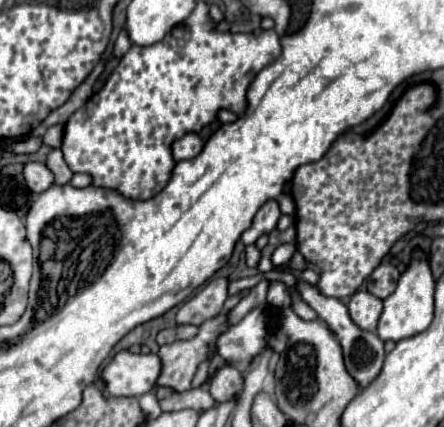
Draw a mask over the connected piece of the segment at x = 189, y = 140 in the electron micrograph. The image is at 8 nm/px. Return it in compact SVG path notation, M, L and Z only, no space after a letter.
M190 132L190 134L178 138L178 140L172 144L172 156L174 156L176 162L188 160L188 158L198 156L200 150L202 150L202 146L204 146L202 138L200 138L196 132Z

